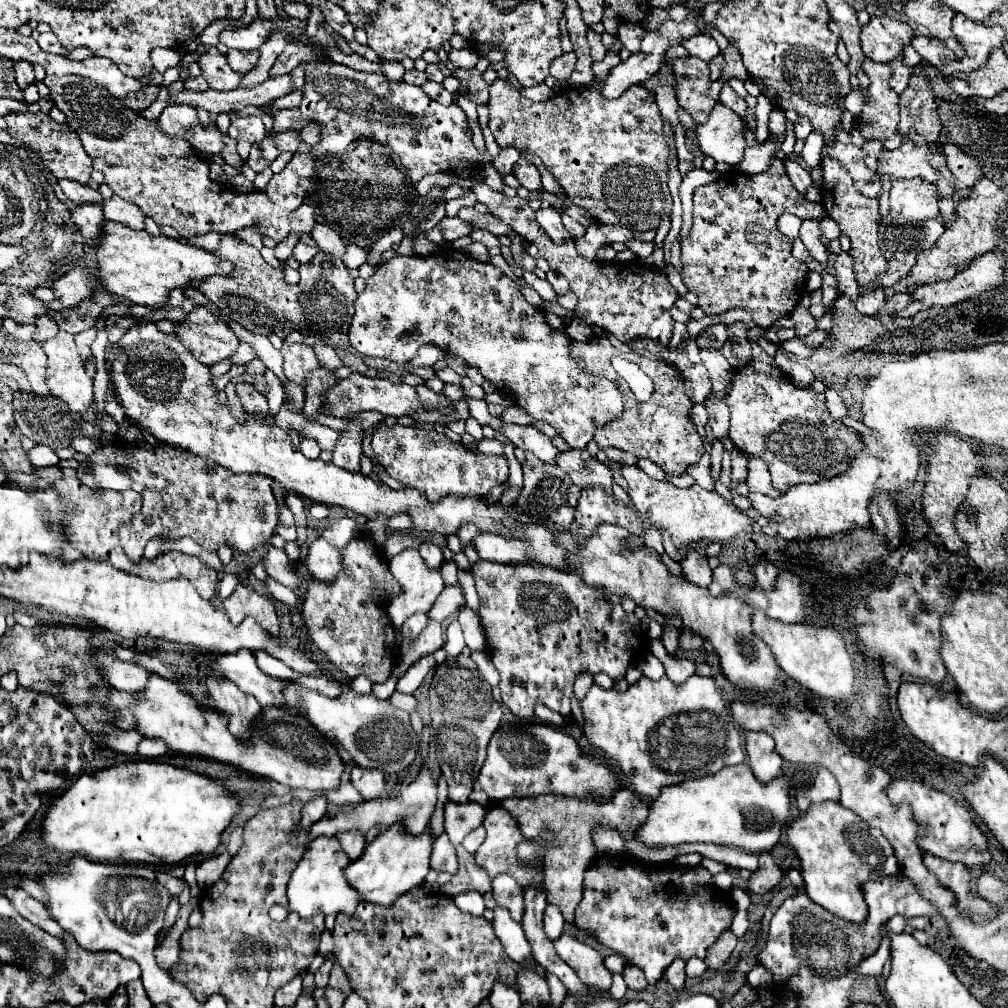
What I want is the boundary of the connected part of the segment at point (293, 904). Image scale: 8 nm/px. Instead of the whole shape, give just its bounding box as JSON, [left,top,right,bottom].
[287,837,359,919]

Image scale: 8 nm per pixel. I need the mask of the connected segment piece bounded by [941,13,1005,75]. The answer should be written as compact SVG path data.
M955 15L953 19L953 33L967 51L961 61L949 61L941 73L957 73L957 71L973 71L987 63L991 49L1003 47L1005 31L1001 27L987 27L983 23L969 21L965 15Z

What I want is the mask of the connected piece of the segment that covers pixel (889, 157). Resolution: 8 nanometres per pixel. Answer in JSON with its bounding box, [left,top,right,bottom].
[879,135,936,182]

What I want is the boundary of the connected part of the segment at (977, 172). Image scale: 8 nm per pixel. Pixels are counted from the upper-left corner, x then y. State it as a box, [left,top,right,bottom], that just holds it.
[943,145,983,191]

